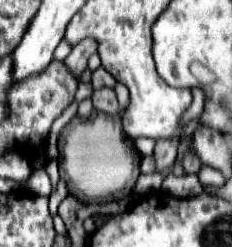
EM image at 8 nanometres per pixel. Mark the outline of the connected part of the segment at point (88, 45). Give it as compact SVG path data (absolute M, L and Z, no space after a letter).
M83 39L81 43L77 43L71 51L71 55L65 59L67 67L71 67L71 71L75 71L75 75L81 75L81 71L87 67L87 61L93 53L97 53L99 43L95 39Z

